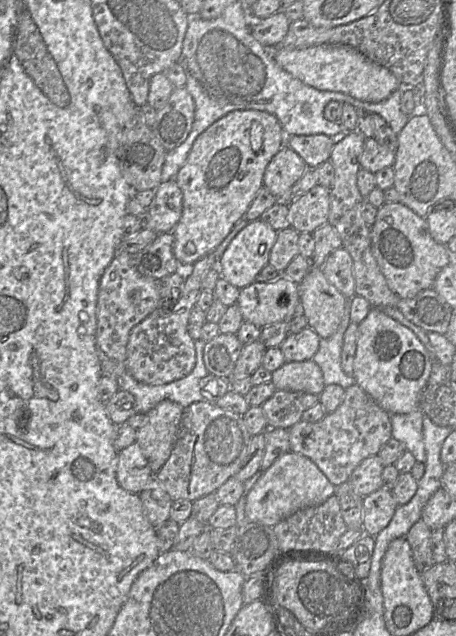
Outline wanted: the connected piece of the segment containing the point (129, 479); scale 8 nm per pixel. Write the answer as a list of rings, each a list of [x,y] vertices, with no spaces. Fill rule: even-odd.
[[[134,442],[118,452],[116,478],[123,489],[140,494],[153,476],[138,443]]]

